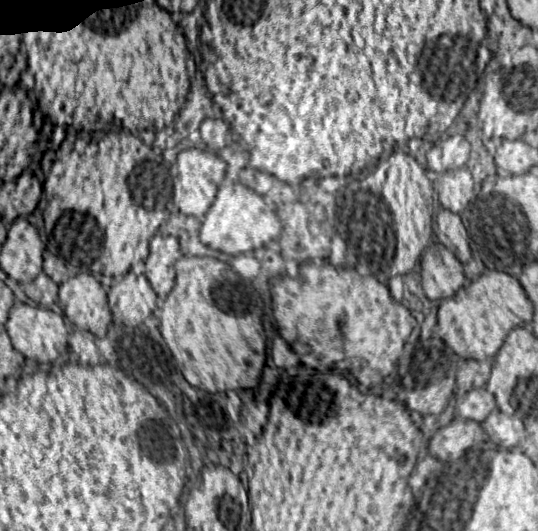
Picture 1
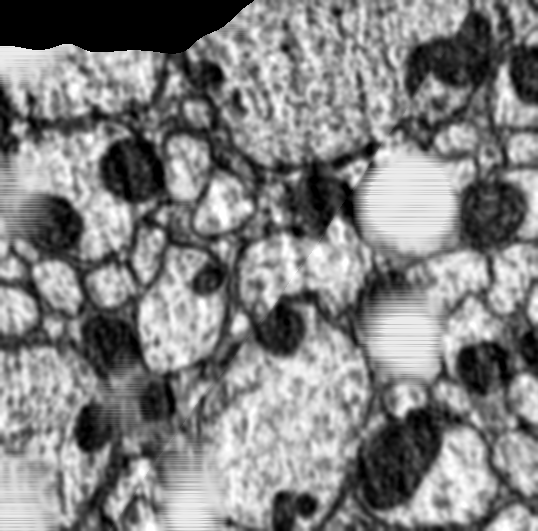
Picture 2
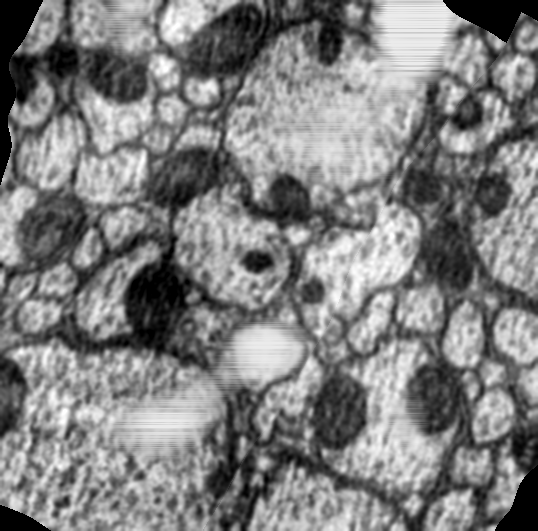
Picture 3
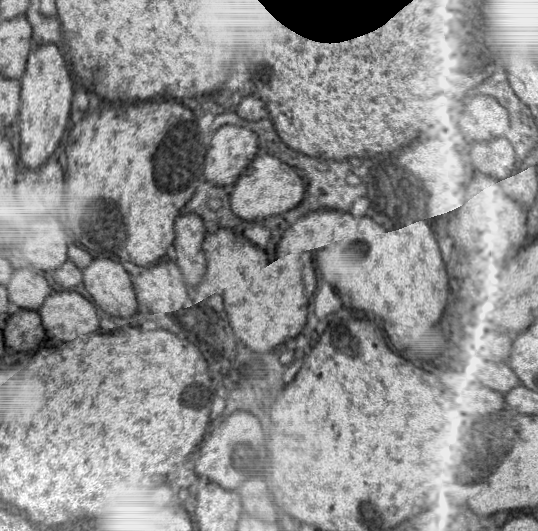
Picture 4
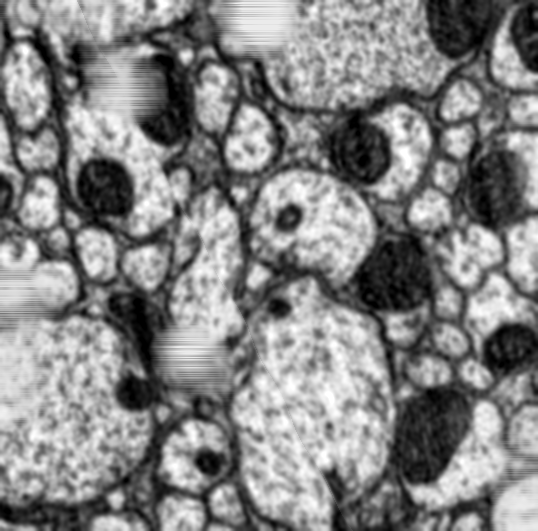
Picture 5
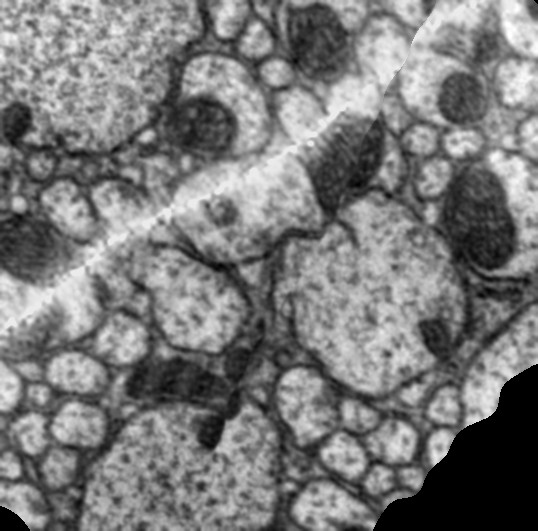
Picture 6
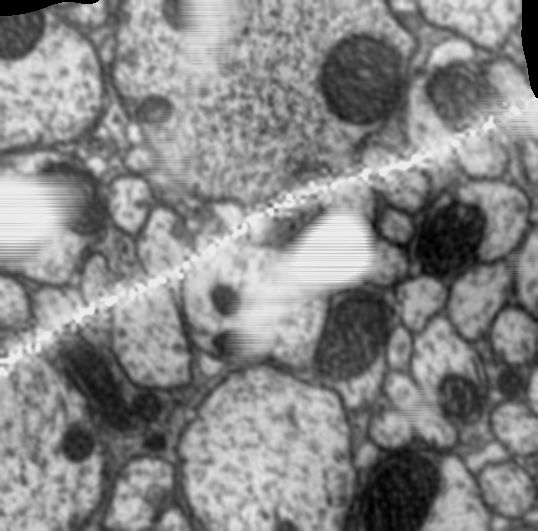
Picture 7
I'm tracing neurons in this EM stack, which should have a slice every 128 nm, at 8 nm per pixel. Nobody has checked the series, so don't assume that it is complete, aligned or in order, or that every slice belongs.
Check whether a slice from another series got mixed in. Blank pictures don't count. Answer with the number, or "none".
none

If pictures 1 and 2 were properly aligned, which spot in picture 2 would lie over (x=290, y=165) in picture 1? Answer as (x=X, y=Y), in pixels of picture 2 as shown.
(x=266, y=147)

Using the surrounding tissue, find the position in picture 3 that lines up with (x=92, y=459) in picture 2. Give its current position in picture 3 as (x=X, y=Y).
(x=504, y=173)

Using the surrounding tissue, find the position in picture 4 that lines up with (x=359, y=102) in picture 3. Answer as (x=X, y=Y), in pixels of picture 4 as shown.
(x=322, y=470)

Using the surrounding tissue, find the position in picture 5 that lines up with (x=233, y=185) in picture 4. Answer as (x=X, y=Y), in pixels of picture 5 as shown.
(x=223, y=132)

